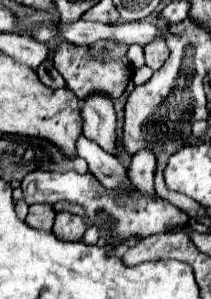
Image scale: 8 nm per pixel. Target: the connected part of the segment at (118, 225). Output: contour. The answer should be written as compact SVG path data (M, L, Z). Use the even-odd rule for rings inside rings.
M141 150L133 156L131 164L127 166L127 180L131 190L129 192L119 192L119 190L109 190L99 184L99 180L93 178L93 174L77 174L75 170L71 172L31 172L21 180L21 190L23 198L27 204L57 204L57 202L71 202L79 204L85 212L85 218L99 230L107 230L111 236L111 246L117 250L121 244L125 244L131 238L143 240L153 234L167 234L173 232L189 222L189 216L169 204L163 198L157 198L155 194L155 182L153 182L153 170L155 170L155 156L149 150Z

